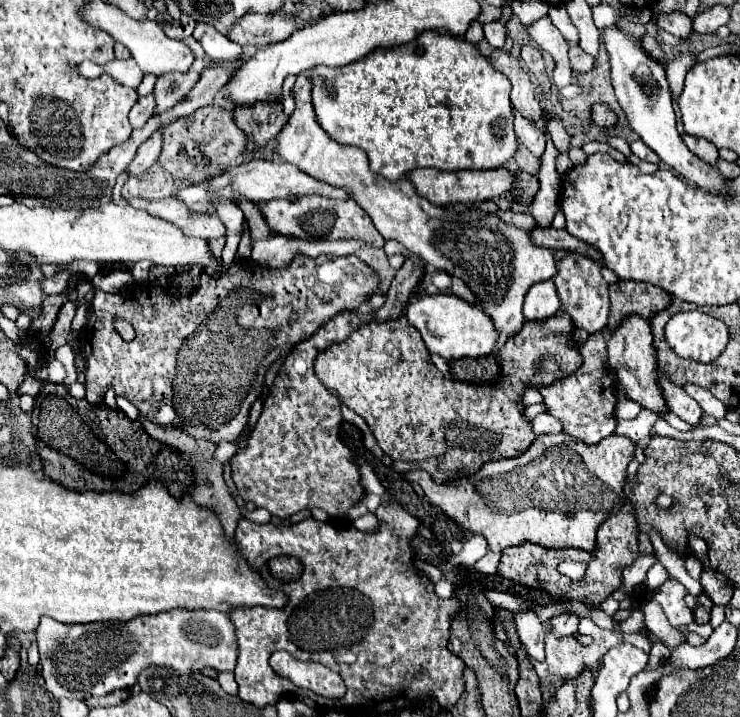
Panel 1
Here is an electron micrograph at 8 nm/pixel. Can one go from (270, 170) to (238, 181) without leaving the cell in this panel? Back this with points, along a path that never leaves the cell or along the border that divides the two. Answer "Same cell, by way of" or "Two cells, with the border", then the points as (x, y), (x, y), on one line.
Same cell, by way of (254, 176)

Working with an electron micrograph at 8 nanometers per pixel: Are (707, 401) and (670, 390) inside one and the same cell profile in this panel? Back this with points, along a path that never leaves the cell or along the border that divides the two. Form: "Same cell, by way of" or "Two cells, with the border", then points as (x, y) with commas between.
Two cells, with the border (683, 387), (684, 391), (702, 408), (703, 414)

